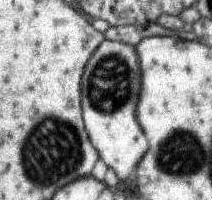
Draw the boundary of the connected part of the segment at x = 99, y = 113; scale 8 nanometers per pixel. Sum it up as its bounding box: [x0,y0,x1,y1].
[82,41,149,184]

